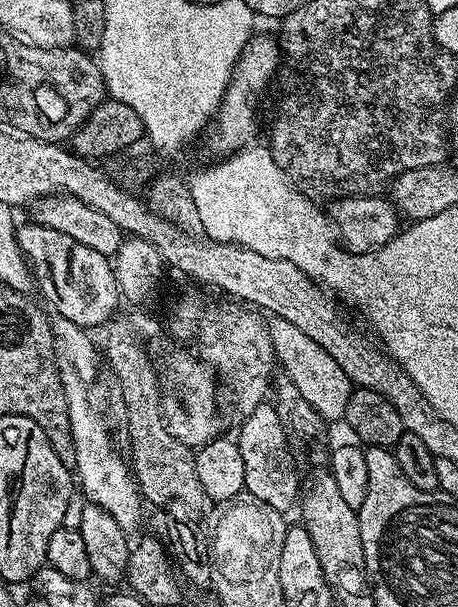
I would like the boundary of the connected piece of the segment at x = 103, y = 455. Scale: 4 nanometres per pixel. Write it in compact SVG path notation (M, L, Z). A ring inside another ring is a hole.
M55 318L51 320L51 332L55 336L55 358L59 361L59 373L61 374L61 382L63 383L63 389L65 390L65 398L69 402L69 431L71 431L71 444L75 447L75 464L73 460L73 468L77 473L77 484L81 489L83 496L86 497L90 503L96 504L97 506L101 506L101 510L109 510L109 514L113 514L113 518L117 518L117 526L121 526L128 534L134 533L134 528L138 526L139 523L143 520L143 503L145 503L144 497L141 495L139 491L139 485L133 475L132 469L129 467L128 461L124 459L122 460L119 457L119 452L115 448L111 448L111 432L107 429L107 424L102 420L101 417L98 416L97 413L91 409L91 383L95 380L95 375L99 372L99 360L101 364L101 352L95 349L95 344L90 340L88 329L79 328L73 322L69 322L68 320L64 320L62 318Z

